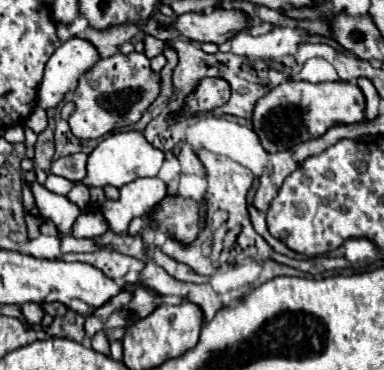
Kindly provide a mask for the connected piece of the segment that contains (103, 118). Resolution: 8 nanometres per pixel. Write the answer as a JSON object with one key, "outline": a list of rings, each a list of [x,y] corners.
{"outline":[[[118,52],[110,58],[102,58],[92,70],[88,70],[80,78],[78,88],[68,96],[68,100],[76,104],[76,110],[68,120],[72,134],[82,140],[90,140],[102,138],[112,130],[132,126],[158,98],[160,82],[160,74],[150,68],[150,58],[144,52]]]}

